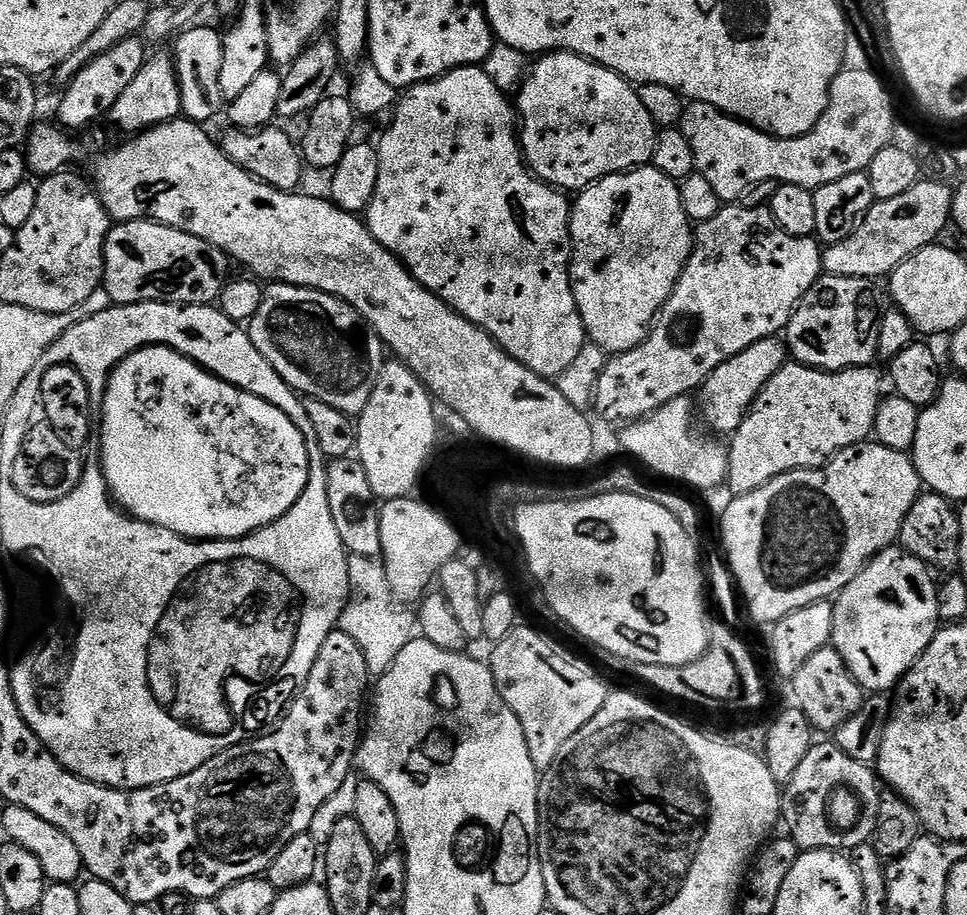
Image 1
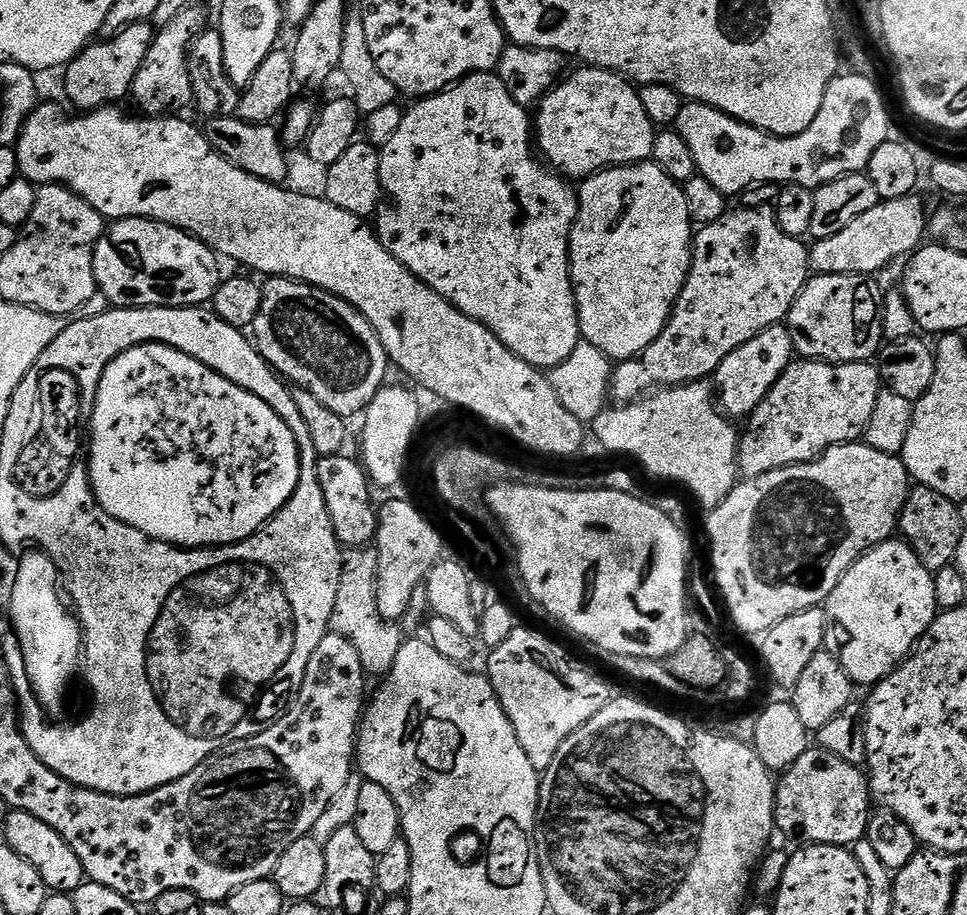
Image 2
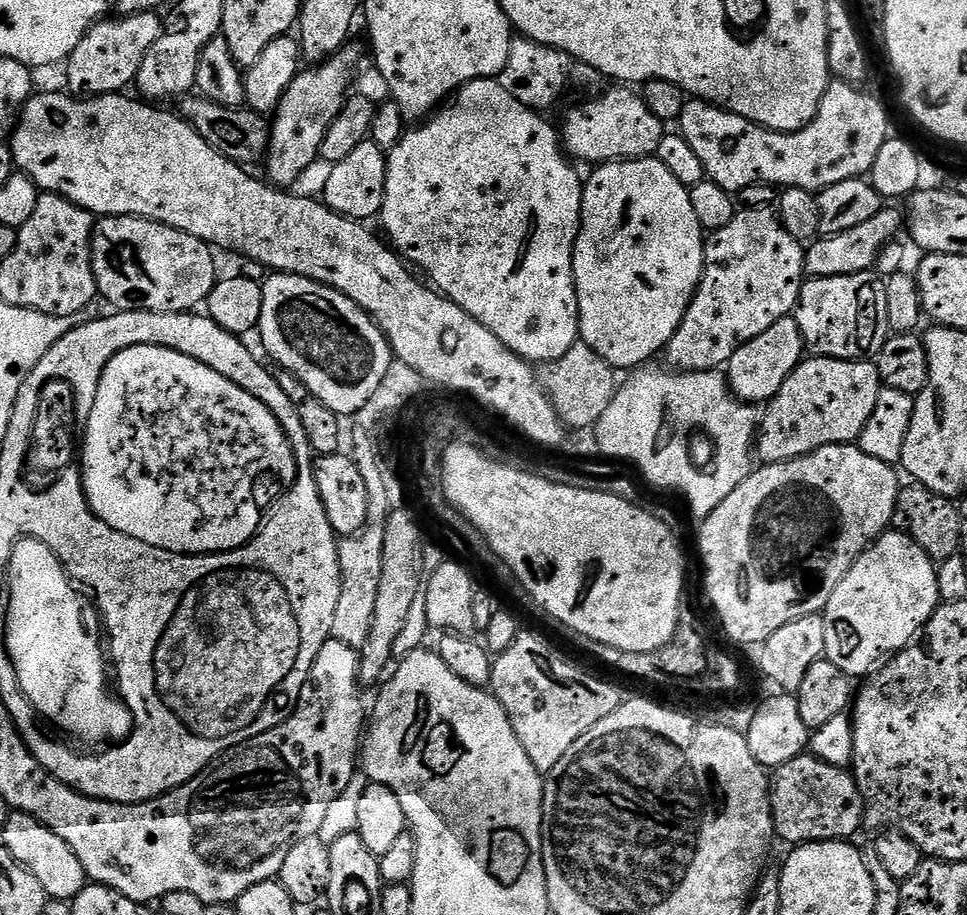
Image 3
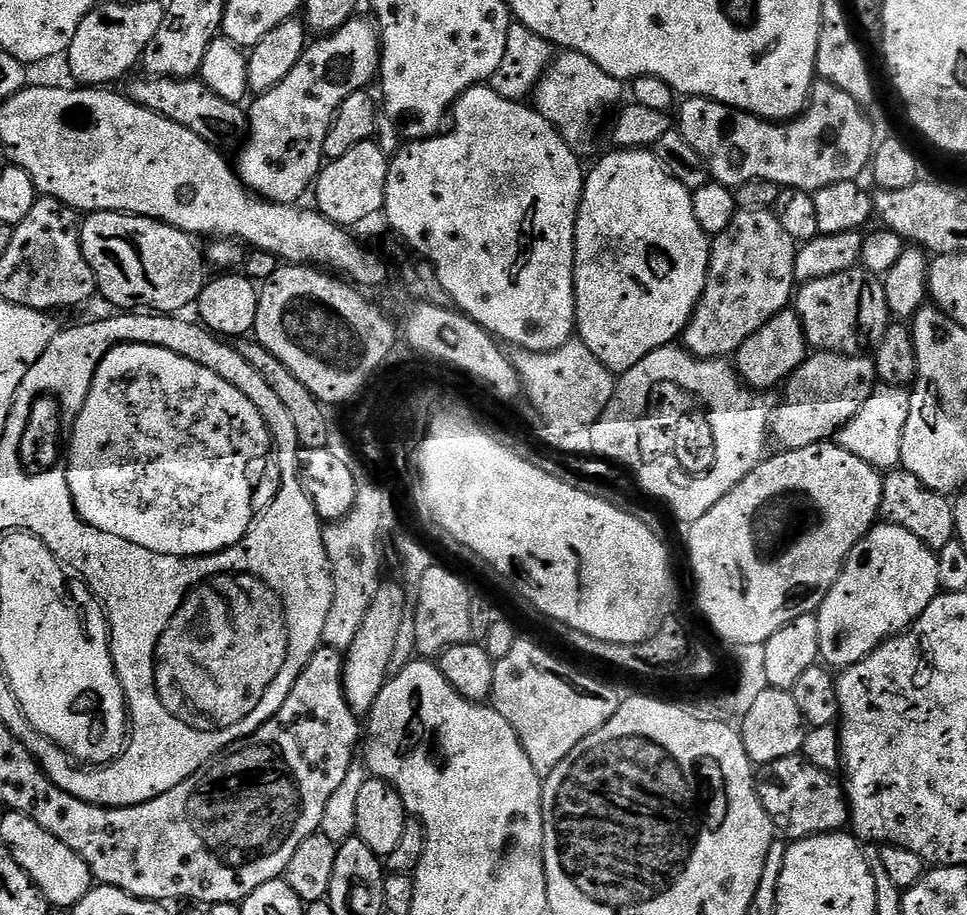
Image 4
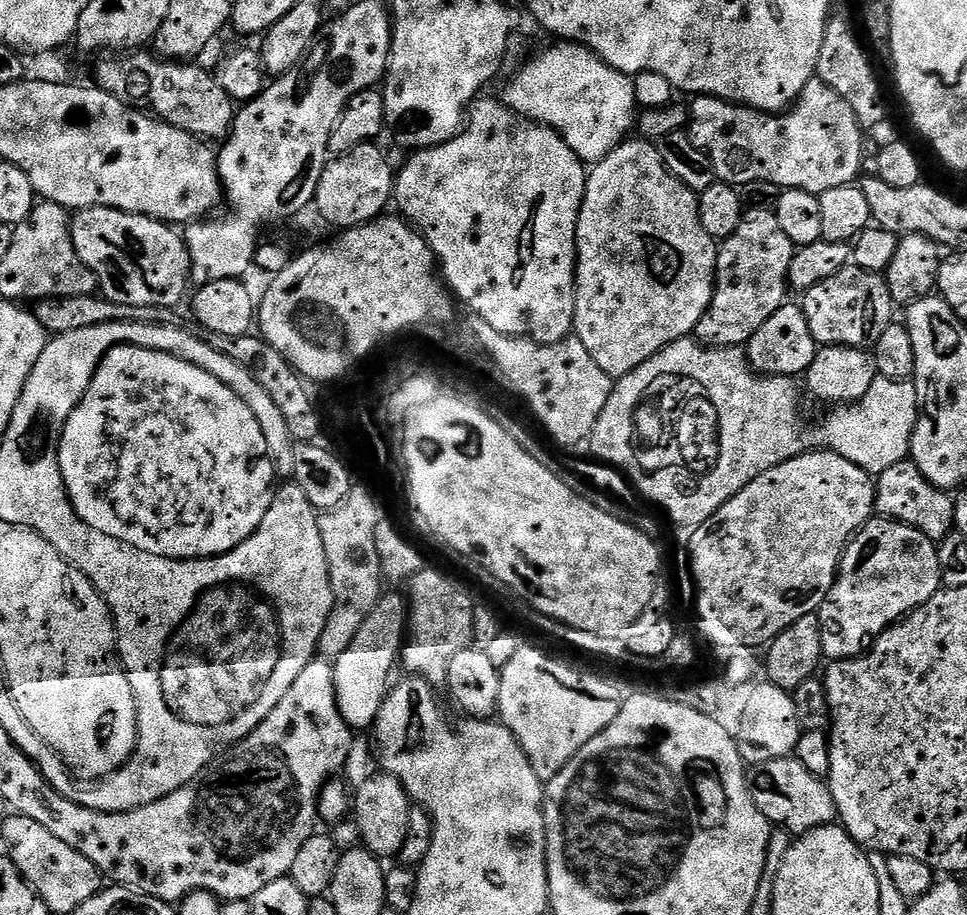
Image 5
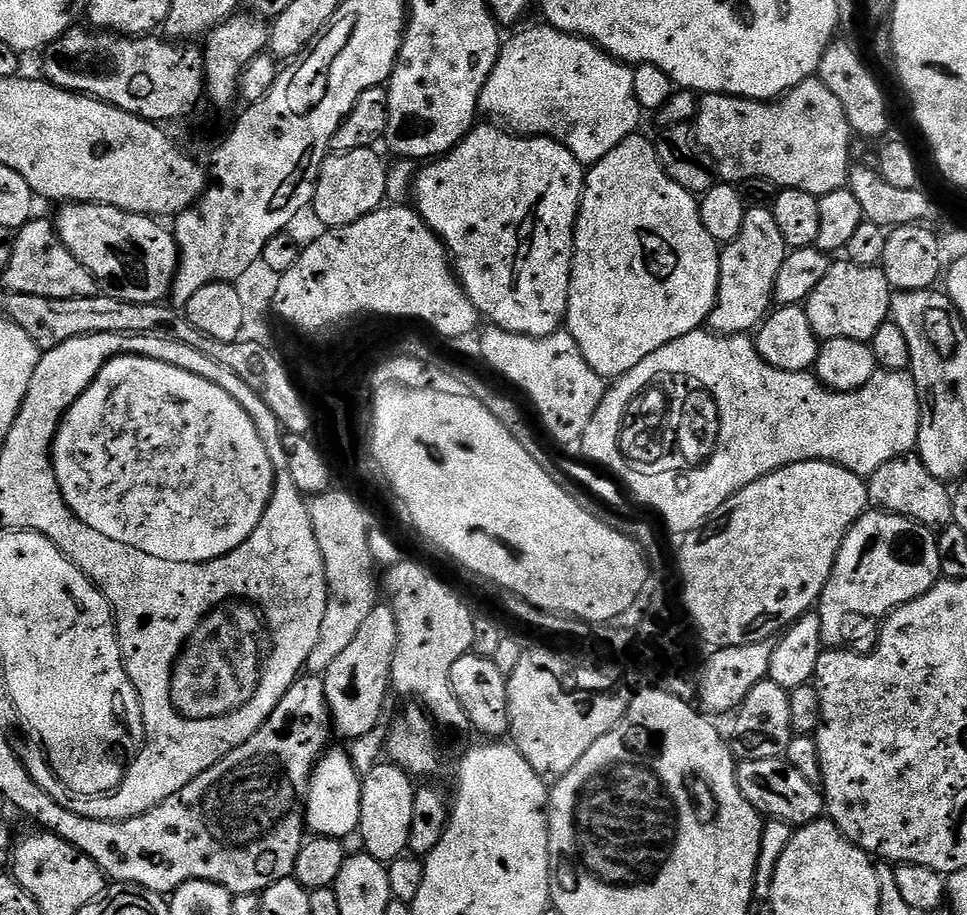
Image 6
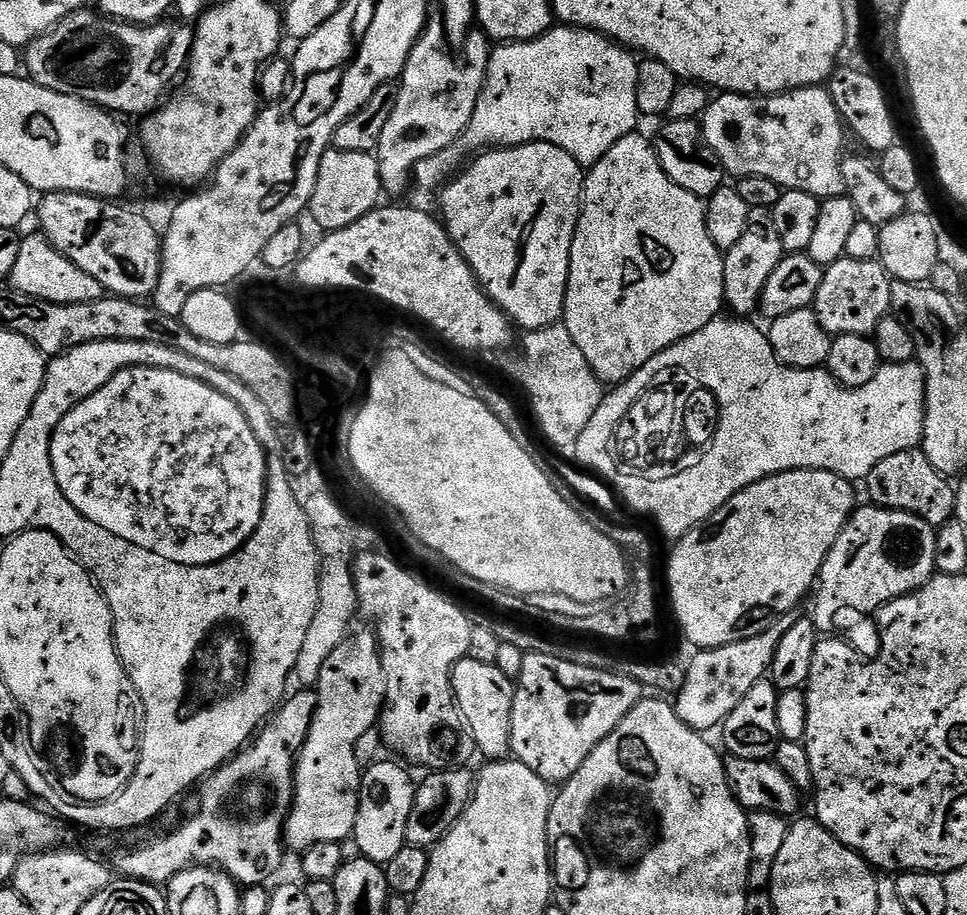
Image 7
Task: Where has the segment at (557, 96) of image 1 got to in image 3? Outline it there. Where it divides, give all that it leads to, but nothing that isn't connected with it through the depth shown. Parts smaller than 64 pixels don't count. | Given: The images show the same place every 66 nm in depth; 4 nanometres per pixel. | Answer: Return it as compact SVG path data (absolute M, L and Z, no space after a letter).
M608 86L605 92L576 104L564 116L564 128L562 127L562 147L573 161L585 160L591 166L611 164L613 160L639 160L642 156L655 157L658 150L658 142L666 135L665 121L659 120L646 106L643 95L636 96L631 87Z

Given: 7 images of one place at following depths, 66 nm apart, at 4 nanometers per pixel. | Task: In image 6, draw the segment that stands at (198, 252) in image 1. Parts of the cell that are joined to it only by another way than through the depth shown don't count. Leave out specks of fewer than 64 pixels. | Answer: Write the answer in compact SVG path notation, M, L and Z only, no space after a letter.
M68 202L57 216L54 216L56 233L64 245L90 270L102 289L103 295L113 296L122 302L161 303L171 293L172 283L176 277L176 268L180 264L180 249L176 246L176 237L163 228L159 219L151 216L139 216L133 212L123 212L109 204L82 204Z

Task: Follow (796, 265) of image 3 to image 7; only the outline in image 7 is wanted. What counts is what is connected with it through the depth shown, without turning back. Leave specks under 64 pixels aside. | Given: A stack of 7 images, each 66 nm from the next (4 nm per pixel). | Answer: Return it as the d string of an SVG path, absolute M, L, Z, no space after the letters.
M753 208L748 213L748 225L746 226L746 234L742 234L742 238L738 238L738 243L734 246L730 246L724 252L724 302L729 313L735 314L740 318L751 317L751 312L754 313L759 309L760 299L762 298L762 290L766 290L766 282L770 282L770 274L774 274L774 270L778 270L778 266L784 261L786 253L782 246L782 237L778 234L777 227L774 226L774 218L771 211L766 208Z

